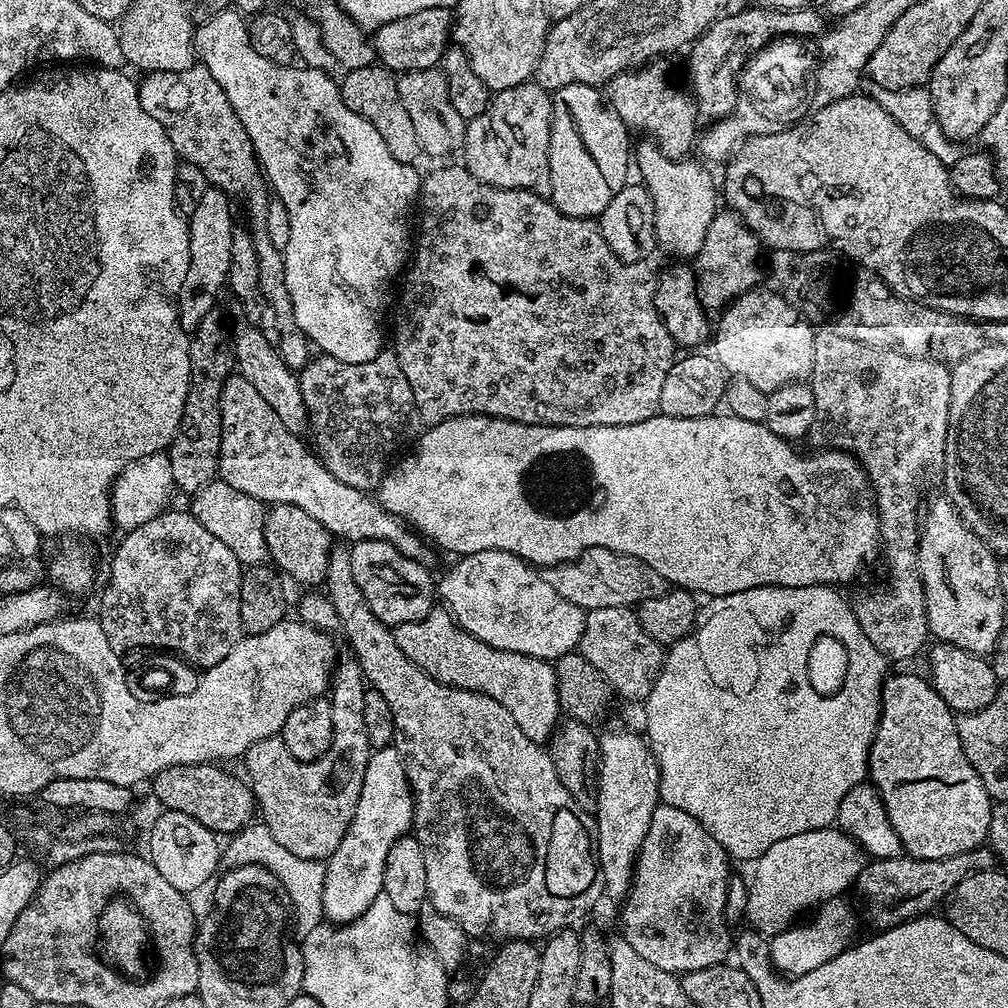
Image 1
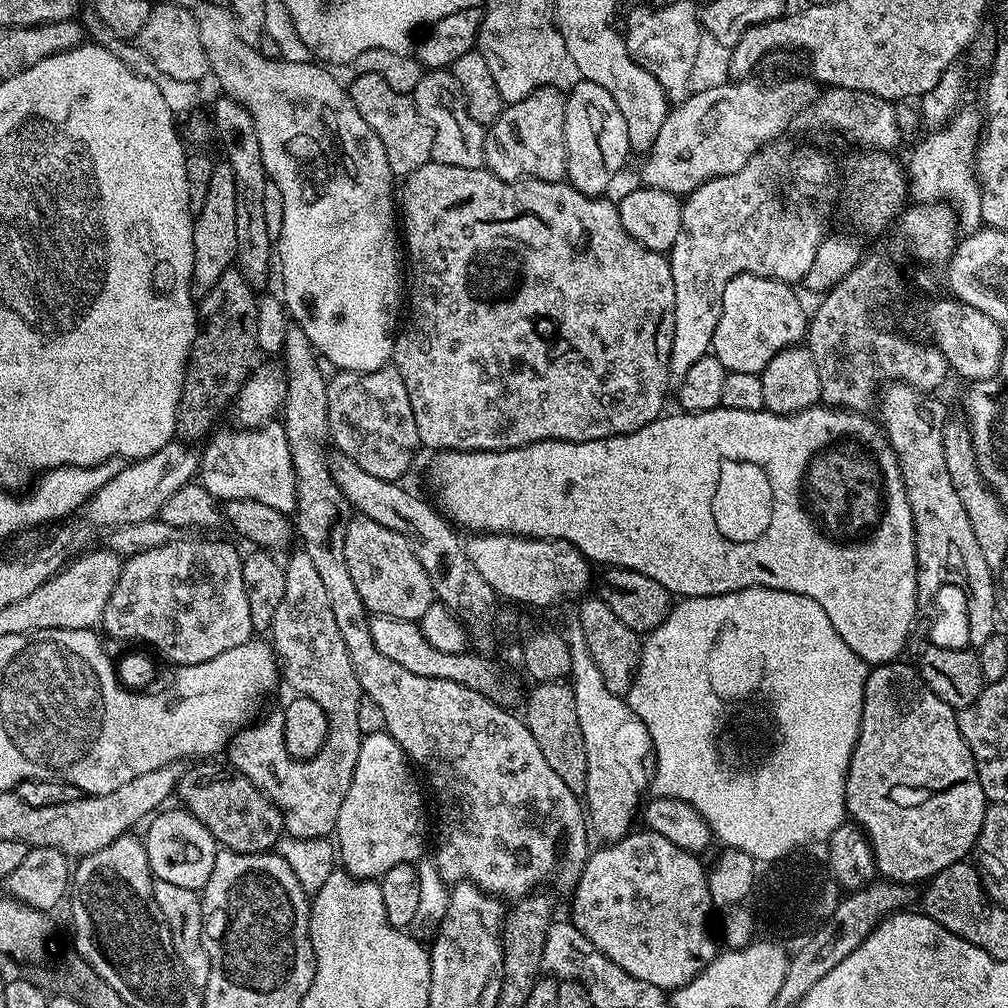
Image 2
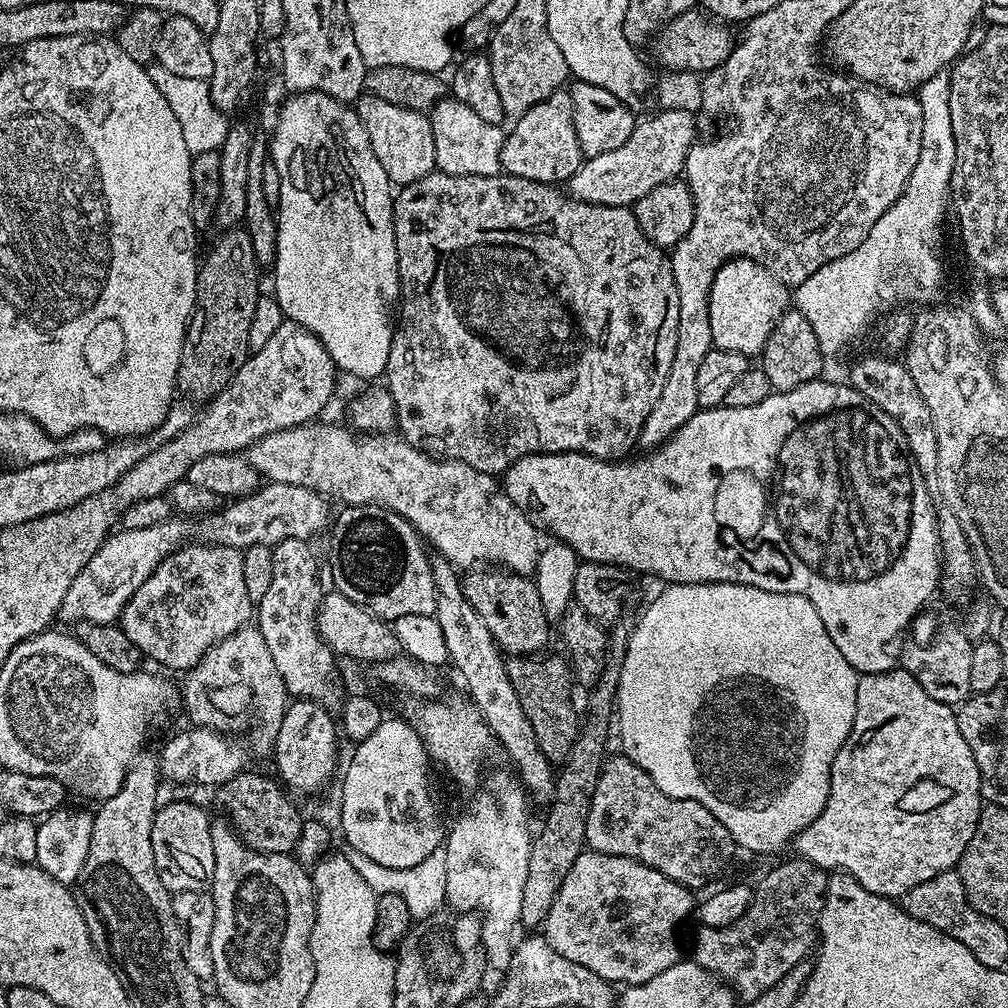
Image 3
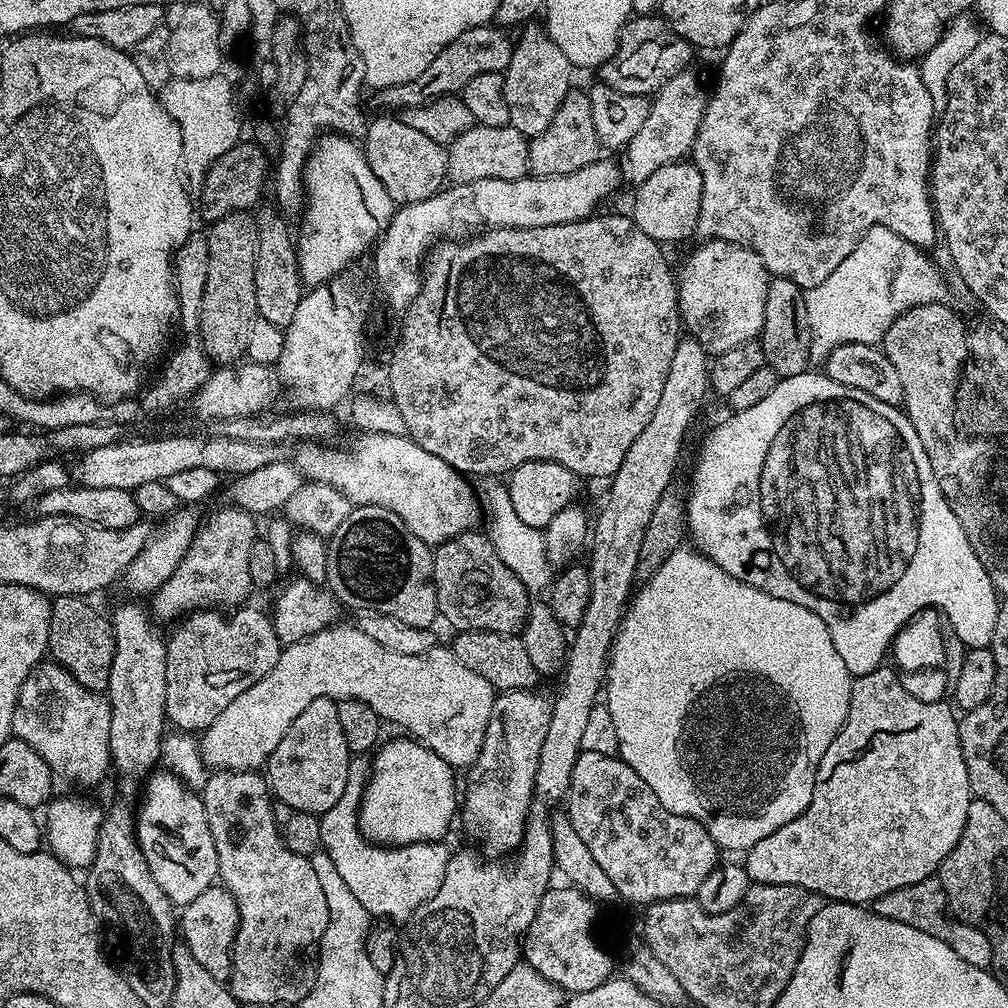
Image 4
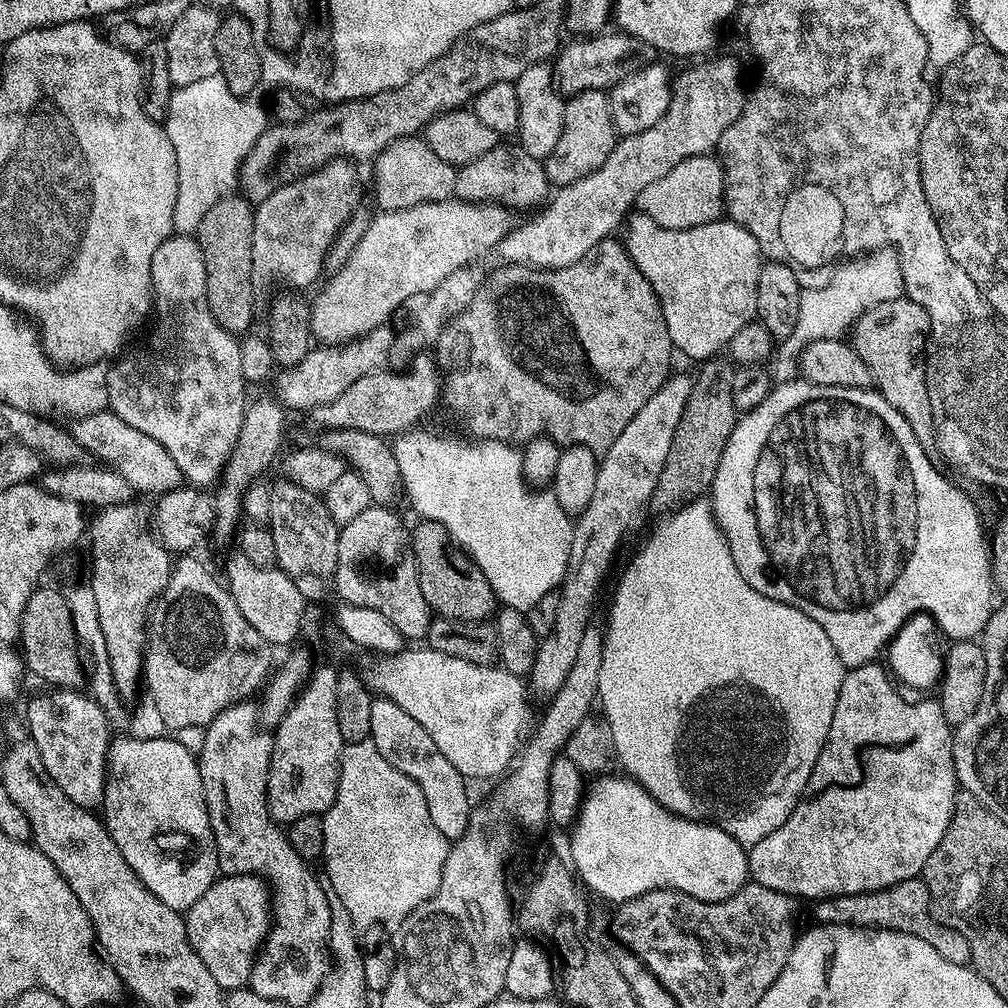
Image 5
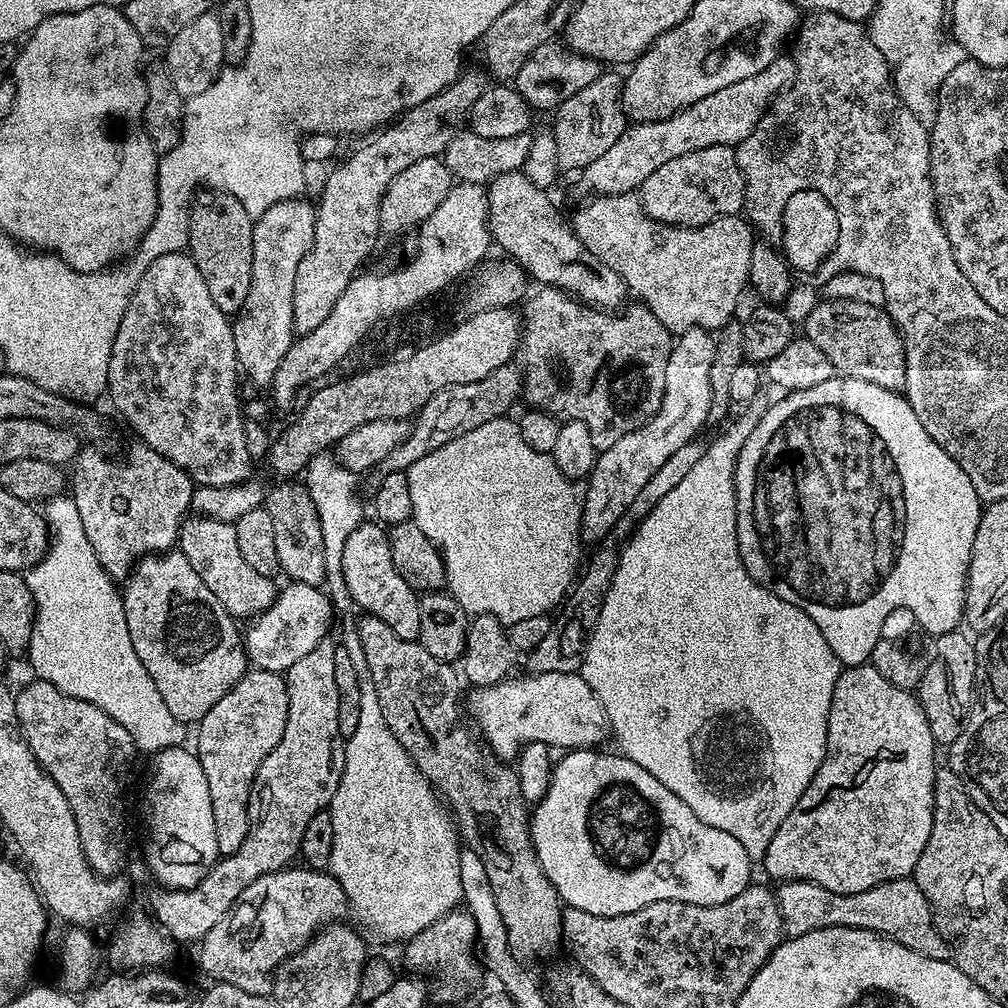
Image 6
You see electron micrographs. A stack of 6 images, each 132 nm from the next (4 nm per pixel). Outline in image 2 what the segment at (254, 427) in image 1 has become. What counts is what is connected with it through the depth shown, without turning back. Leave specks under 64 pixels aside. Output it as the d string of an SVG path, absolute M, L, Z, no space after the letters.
M283 423L261 428L240 428L236 432L217 431L198 456L198 480L217 501L253 500L285 514L296 510L296 471Z

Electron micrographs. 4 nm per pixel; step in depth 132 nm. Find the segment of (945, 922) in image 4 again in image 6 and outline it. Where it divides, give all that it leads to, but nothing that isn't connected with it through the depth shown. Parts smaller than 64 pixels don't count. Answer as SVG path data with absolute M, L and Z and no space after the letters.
M905 878L882 882L858 894L834 894L817 884L805 880L790 880L775 889L778 910L782 914L785 933L789 937L805 936L810 930L826 930L834 926L870 930L889 940L898 942L926 958L953 959L952 946L947 936L936 929L926 894L916 885L915 879Z

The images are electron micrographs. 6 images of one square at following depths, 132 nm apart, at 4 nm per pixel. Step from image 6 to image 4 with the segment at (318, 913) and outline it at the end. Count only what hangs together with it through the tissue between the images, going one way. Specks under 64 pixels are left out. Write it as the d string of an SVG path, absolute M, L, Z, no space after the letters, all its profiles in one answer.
M213 886L202 890L194 902L183 905L178 916L178 932L190 954L198 958L202 970L210 974L210 978L224 982L232 975L232 948L236 945L236 931L240 915L234 898L223 886Z

